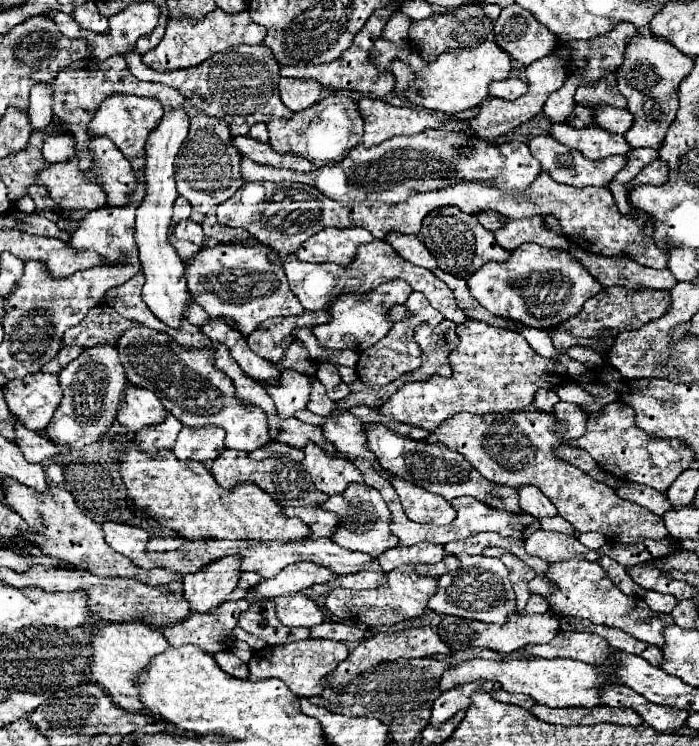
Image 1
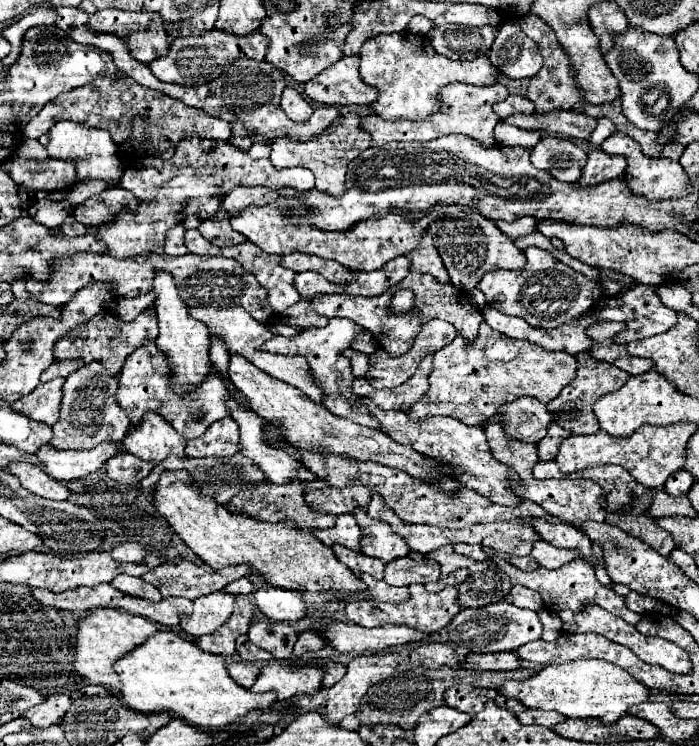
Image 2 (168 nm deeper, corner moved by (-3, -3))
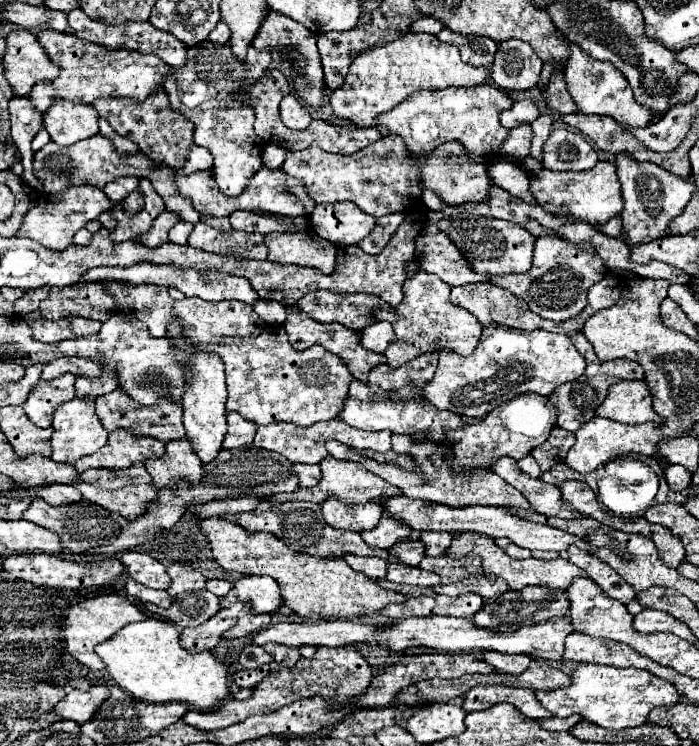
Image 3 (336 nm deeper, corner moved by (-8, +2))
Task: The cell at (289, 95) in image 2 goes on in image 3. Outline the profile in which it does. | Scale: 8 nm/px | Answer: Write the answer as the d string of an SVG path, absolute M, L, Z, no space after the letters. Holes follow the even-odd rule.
M288 94L286 98L282 98L280 118L290 130L302 130L312 122L308 108L294 94Z

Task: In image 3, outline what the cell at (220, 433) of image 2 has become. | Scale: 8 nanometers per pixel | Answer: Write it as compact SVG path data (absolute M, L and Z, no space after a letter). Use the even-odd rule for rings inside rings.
M228 412L228 432L222 442L224 448L240 448L250 446L256 434L256 424L242 418L238 412Z

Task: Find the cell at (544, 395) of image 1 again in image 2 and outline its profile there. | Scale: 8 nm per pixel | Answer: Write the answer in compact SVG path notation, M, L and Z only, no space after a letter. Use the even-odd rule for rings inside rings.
M521 397L501 407L501 423L505 425L505 433L527 443L543 439L551 421L553 413L547 409L547 403L533 397Z

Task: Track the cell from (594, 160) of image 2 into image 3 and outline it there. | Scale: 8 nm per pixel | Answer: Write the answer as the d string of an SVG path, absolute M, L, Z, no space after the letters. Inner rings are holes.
M598 162L594 168L584 172L566 172L560 176L560 172L552 172L548 168L542 168L534 178L530 180L530 192L536 198L540 206L546 208L550 214L560 214L560 208L566 210L568 216L586 222L598 230L598 226L606 224L610 218L616 218L624 210L624 200L620 192L620 182L616 176L616 166L610 162Z

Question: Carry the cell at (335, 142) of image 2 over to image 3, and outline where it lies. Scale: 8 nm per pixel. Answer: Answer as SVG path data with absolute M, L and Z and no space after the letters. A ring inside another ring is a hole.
M384 136L374 142L374 146L366 146L366 150L354 156L336 156L318 148L290 152L284 162L284 172L300 180L316 204L350 200L362 212L376 218L408 210L422 194L422 172L412 162L406 144L398 136Z

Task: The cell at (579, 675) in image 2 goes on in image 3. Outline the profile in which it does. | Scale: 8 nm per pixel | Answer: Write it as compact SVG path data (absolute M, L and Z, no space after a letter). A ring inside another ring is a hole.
M576 664L572 678L572 686L552 692L538 692L538 700L560 718L580 714L588 722L608 728L608 730L624 730L632 726L640 726L646 722L650 710L660 706L674 706L680 700L678 690L672 682L654 676L648 670L640 668L614 668L600 664Z

